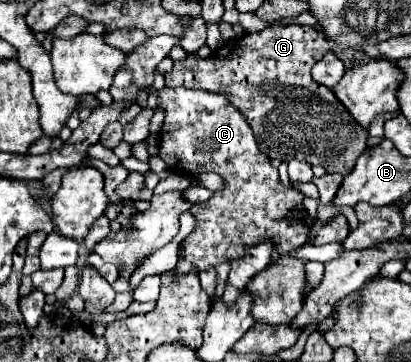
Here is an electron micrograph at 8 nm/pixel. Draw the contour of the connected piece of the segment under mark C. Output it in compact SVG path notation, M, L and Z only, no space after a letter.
M164 86L162 90L158 90L158 108L164 112L164 124L162 124L160 134L158 134L160 158L168 164L168 168L176 174L184 174L190 178L198 178L202 172L216 172L226 180L224 190L214 192L214 196L208 202L194 204L190 208L190 212L196 218L196 228L184 240L184 258L176 264L176 268L174 268L176 274L184 276L190 270L202 272L202 270L208 270L210 266L224 262L224 260L240 258L244 246L258 244L266 238L270 238L274 242L274 248L278 254L288 252L292 248L300 248L306 244L306 240L310 238L310 230L304 224L288 224L284 220L286 216L290 216L290 210L296 204L302 204L304 194L298 192L296 188L284 188L280 184L278 170L260 152L246 116L242 116L242 112L238 112L238 108L234 108L226 100L226 96L218 96L216 92L188 90L182 86L178 86L178 88L166 88Z

